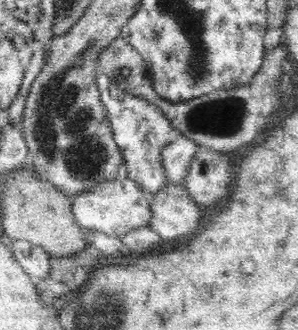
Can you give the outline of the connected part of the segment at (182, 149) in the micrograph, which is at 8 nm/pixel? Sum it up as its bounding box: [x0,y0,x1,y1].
[161,134,199,185]

